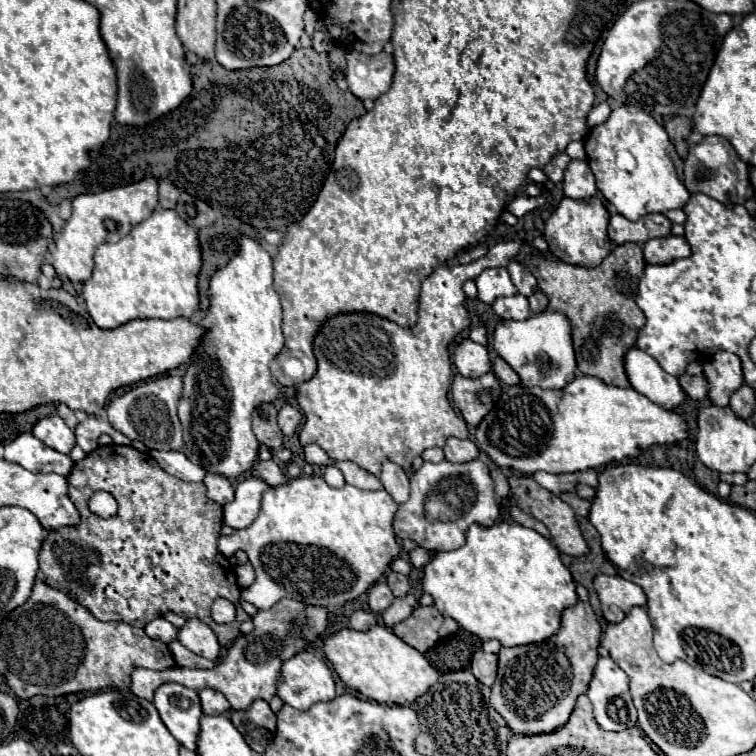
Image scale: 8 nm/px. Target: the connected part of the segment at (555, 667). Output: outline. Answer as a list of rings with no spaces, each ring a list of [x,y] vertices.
[[[578,600],[562,612],[560,630],[540,642],[498,652],[498,678],[492,686],[490,704],[506,718],[516,734],[540,734],[558,730],[574,710],[576,698],[588,690],[594,666],[598,662],[600,622],[588,602]]]

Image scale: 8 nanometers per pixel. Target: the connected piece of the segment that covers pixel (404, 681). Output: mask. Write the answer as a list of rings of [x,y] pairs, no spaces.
[[[376,624],[366,632],[342,628],[324,640],[322,650],[346,686],[380,704],[412,704],[438,680],[438,672],[430,662],[384,624]]]

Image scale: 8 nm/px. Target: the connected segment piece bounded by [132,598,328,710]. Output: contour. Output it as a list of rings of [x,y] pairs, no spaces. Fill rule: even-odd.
[[[284,598],[270,610],[258,610],[252,622],[254,632],[242,634],[214,668],[210,670],[170,668],[164,672],[136,668],[136,672],[132,672],[132,692],[144,700],[154,700],[154,692],[158,686],[166,682],[176,682],[192,690],[202,690],[206,686],[220,690],[230,702],[232,710],[248,710],[254,700],[270,702],[270,698],[276,694],[276,684],[280,684],[282,662],[310,646],[318,636],[324,636],[324,630],[328,626],[328,614],[324,608]]]

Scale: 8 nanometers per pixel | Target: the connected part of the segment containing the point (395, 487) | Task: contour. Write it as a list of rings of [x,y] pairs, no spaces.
[[[386,460],[382,464],[382,476],[380,476],[382,486],[386,488],[386,492],[398,502],[406,502],[408,500],[408,474],[392,460]]]

